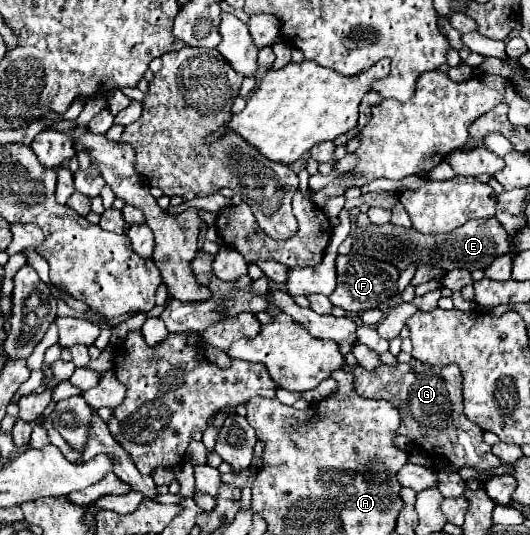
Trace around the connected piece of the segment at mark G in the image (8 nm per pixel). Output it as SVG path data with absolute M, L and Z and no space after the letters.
M417 359L397 365L379 365L373 371L361 365L345 365L355 381L353 389L357 395L367 399L387 399L399 413L401 423L397 435L411 439L431 457L445 459L453 471L469 465L477 471L499 467L501 461L491 453L491 447L483 441L483 431L463 415L463 395L461 395L461 371L457 365L433 367Z

